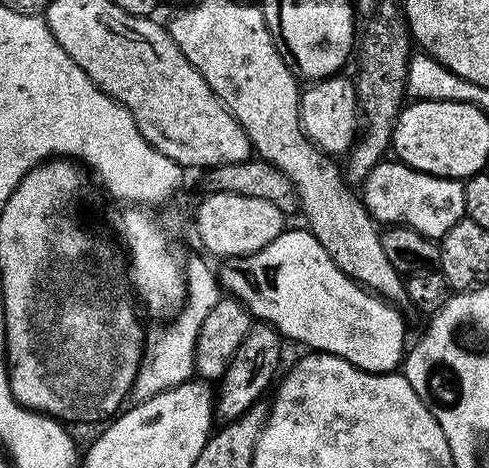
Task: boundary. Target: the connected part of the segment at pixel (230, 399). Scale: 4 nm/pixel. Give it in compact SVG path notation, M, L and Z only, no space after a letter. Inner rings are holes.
M268 324L254 325L249 331L241 347L237 349L236 356L229 361L228 368L221 375L219 379L221 387L216 387L215 390L215 414L222 423L228 424L244 419L246 417L244 414L260 400L261 393L268 388L269 381L271 386L278 377L277 365L281 362L281 345L283 345L281 335Z

